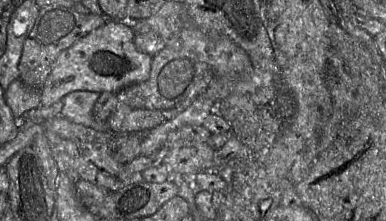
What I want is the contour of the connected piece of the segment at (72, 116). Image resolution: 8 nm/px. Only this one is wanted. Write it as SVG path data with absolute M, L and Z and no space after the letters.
M87 90L67 94L61 99L63 108L60 116L97 131L111 132L106 121L99 121L93 115L93 107L99 96L100 93Z

